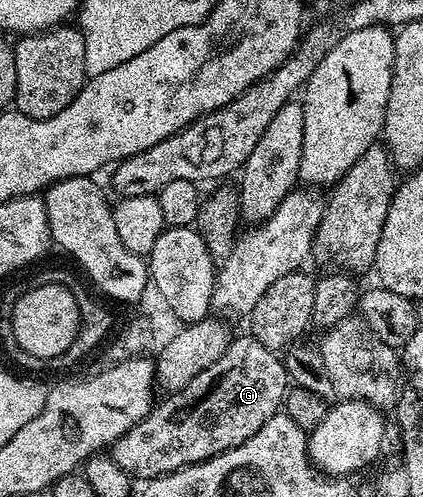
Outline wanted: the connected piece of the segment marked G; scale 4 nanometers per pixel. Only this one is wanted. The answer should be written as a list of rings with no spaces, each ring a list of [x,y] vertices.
[[[244,334],[230,342],[215,365],[207,365],[207,369],[191,377],[183,389],[166,394],[166,399],[149,410],[143,421],[127,429],[127,433],[114,441],[111,454],[119,469],[123,469],[134,480],[158,479],[167,473],[207,461],[227,449],[235,449],[235,445],[243,445],[247,437],[255,437],[255,433],[259,433],[259,429],[263,429],[271,417],[279,414],[285,402],[285,392],[291,386],[282,356],[253,338],[252,334]]]

